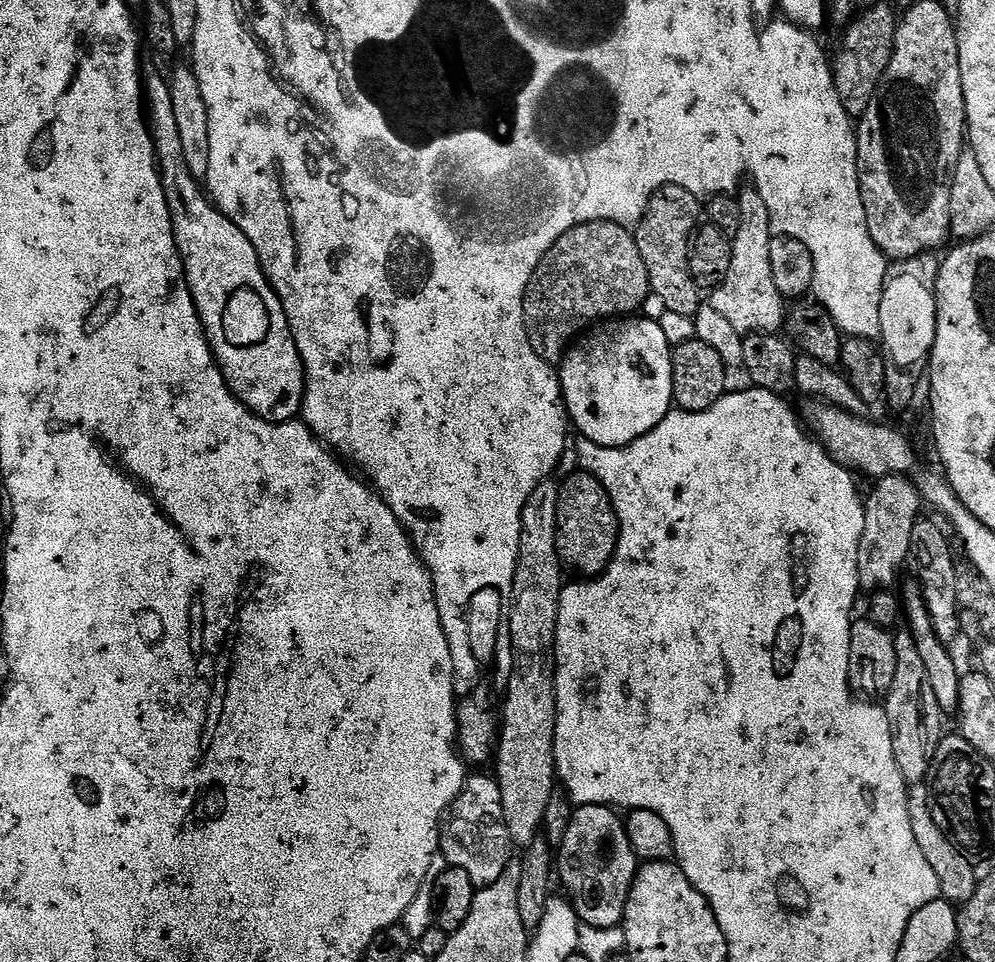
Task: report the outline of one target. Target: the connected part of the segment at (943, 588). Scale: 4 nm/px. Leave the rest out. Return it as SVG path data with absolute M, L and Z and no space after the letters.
M921 518L914 526L914 534L910 534L910 550L907 563L912 564L915 583L920 585L920 592L928 607L934 630L945 646L951 645L951 640L960 632L960 616L962 609L957 597L957 581L960 576L956 560L952 557L952 548L944 537L944 532L932 520Z

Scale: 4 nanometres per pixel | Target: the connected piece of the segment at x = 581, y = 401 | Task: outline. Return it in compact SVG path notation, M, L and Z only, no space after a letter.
M613 318L581 335L564 353L558 368L571 427L575 431L577 428L583 439L603 448L621 448L654 430L674 408L672 349L673 345L666 342L666 334L662 334L660 321L647 318Z

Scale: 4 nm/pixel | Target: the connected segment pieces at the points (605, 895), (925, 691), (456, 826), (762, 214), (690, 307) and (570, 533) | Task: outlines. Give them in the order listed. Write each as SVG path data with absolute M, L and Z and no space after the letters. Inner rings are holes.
M581 804L571 813L569 828L563 842L558 845L558 874L564 883L567 899L576 911L581 925L589 924L595 928L619 928L624 919L626 901L638 871L638 861L630 846L630 838L624 829L624 820L616 817L611 807L602 804Z
M903 631L895 633L894 654L897 655L897 662L894 682L887 696L883 697L882 707L892 727L892 745L898 770L904 775L905 781L913 786L919 785L927 777L934 754L946 735L946 729L944 729L945 717L938 706L934 689L930 687L930 674L926 674L922 654L918 654L918 646L911 631Z
M469 775L458 798L442 821L440 852L451 867L466 870L466 874L470 874L470 878L477 886L483 886L494 883L502 870L506 870L510 859L508 848L510 849L510 841L499 786L491 775Z
M741 187L738 199L740 225L730 240L730 270L723 282L711 293L710 305L741 334L776 334L786 324L786 297L778 290L770 266L770 246L774 239L772 224L766 206L755 187Z
M667 184L662 188L662 196L666 196L668 200L658 200L658 193L655 193L650 198L650 202L646 206L646 210L640 214L640 219L634 228L636 245L638 250L642 250L642 262L646 262L646 274L650 277L650 286L652 287L651 295L662 298L662 302L666 302L666 310L674 314L686 314L690 317L695 317L696 312L702 305L702 289L694 282L694 278L690 274L690 262L688 261L688 244L684 241L684 236L676 236L678 228L674 228L678 222L660 222L658 230L656 224L652 222L654 216L658 220L658 214L664 214L662 220L672 218L670 214L682 214L684 208L682 204L690 206L698 202L690 202L686 198L686 202L682 202L682 186L670 186ZM680 196L680 198L676 198ZM658 202L662 204L660 212L658 212ZM656 234L670 234L670 236L656 236Z
M576 470L565 484L559 485L556 549L561 569L573 572L576 578L595 578L606 571L620 536L620 523L614 506L598 478Z

